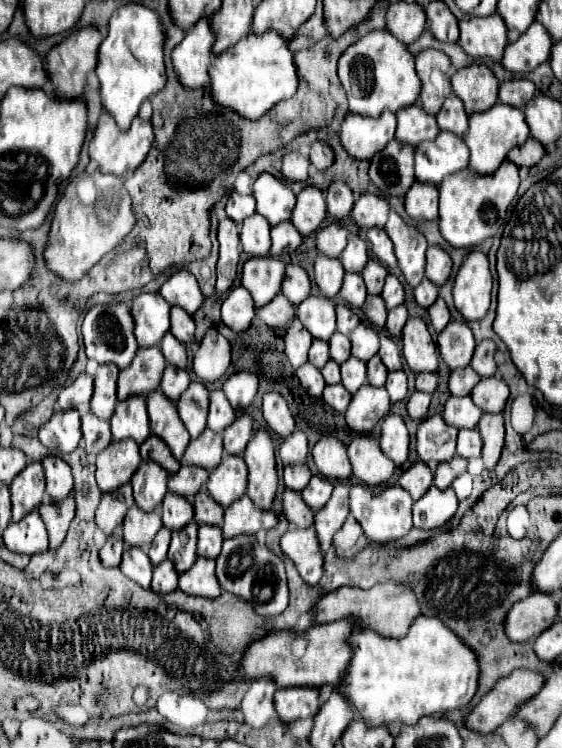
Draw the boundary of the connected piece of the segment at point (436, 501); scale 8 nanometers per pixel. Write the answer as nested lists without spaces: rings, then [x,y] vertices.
[[[431,486],[415,504],[413,504],[413,524],[417,528],[429,530],[447,524],[457,512],[457,494],[453,488],[439,490]]]

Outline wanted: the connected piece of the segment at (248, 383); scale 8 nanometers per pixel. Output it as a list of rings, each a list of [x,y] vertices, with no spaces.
[[[235,372],[225,380],[223,392],[235,410],[243,410],[255,398],[257,376],[251,372]]]

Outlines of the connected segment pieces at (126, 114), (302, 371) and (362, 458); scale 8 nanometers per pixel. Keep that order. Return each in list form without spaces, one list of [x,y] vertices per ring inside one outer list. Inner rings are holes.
[[[129,2],[113,12],[107,36],[99,46],[97,76],[101,84],[103,106],[115,116],[117,126],[121,130],[129,128],[131,120],[139,112],[141,102],[159,92],[167,82],[163,46],[165,46],[165,30],[157,10],[145,4]]]
[[[303,364],[301,368],[295,370],[301,386],[311,394],[311,396],[321,396],[323,394],[323,388],[325,388],[325,380],[321,376],[321,370],[315,368],[313,364]]]
[[[363,434],[353,438],[347,450],[349,450],[349,460],[353,464],[353,474],[361,482],[375,486],[375,484],[385,484],[393,476],[395,464],[389,456],[383,454],[379,440],[375,440],[373,436]]]

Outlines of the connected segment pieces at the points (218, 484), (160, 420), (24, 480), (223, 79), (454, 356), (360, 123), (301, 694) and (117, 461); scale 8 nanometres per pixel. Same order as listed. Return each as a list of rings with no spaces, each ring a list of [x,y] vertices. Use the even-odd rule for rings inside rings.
[[[225,454],[221,464],[209,474],[209,496],[223,508],[247,492],[247,464],[239,454]]]
[[[161,390],[149,392],[147,412],[149,412],[149,422],[151,422],[153,434],[161,436],[161,440],[165,440],[165,444],[171,448],[173,456],[177,460],[181,460],[191,436],[179,420],[175,402],[169,400]]]
[[[29,462],[17,478],[11,482],[11,502],[13,502],[13,522],[21,520],[25,514],[35,510],[45,496],[45,476],[39,462]]]
[[[267,30],[263,34],[251,32],[233,48],[221,52],[213,60],[209,76],[211,76],[209,88],[213,100],[251,120],[257,120],[263,114],[267,114],[277,102],[295,96],[299,88],[297,66],[293,60],[293,52],[289,48],[289,40],[273,30]]]
[[[451,320],[445,326],[445,330],[439,332],[437,344],[439,344],[439,352],[441,352],[443,360],[447,362],[447,366],[451,370],[465,368],[473,358],[475,338],[473,338],[473,332],[467,326],[467,322]]]
[[[349,112],[341,124],[341,142],[353,158],[369,160],[395,138],[395,130],[397,118],[393,112],[383,112],[377,118]]]
[[[289,686],[275,692],[277,714],[287,724],[299,718],[313,718],[319,706],[319,688],[315,686]]]
[[[135,440],[111,442],[109,448],[97,454],[97,484],[101,492],[117,490],[129,482],[129,476],[139,468],[139,444]]]

